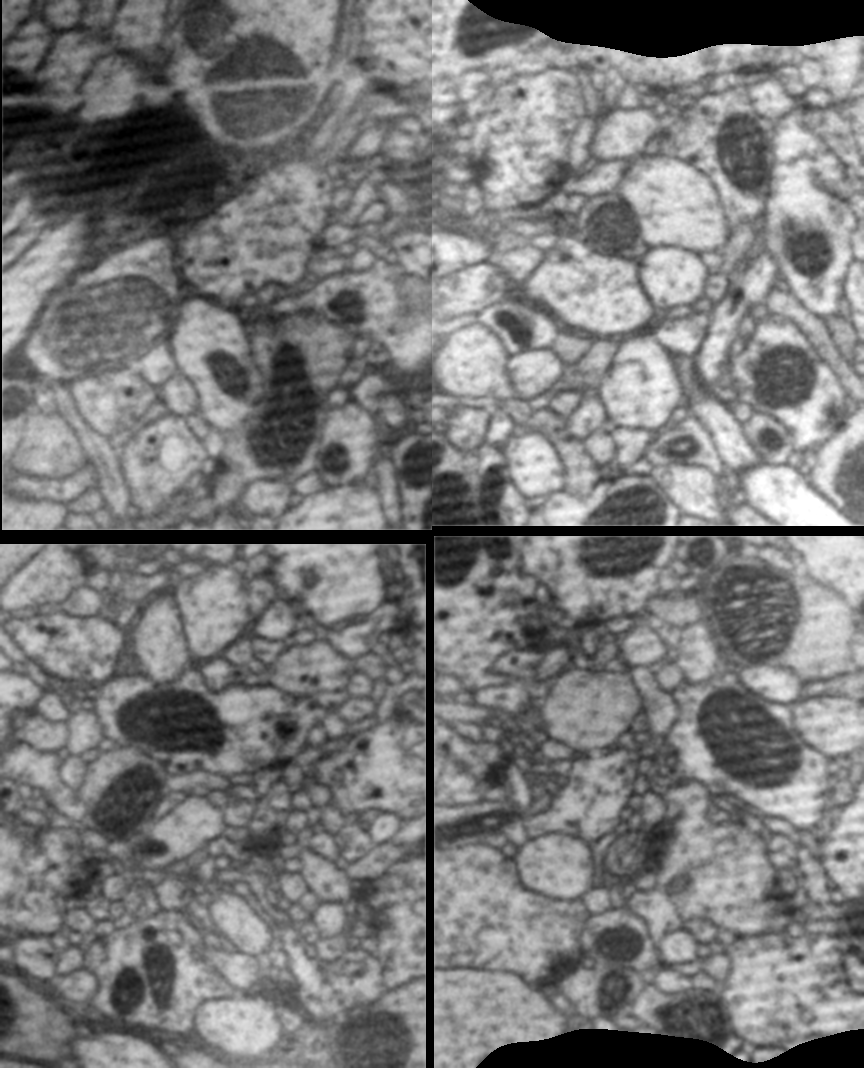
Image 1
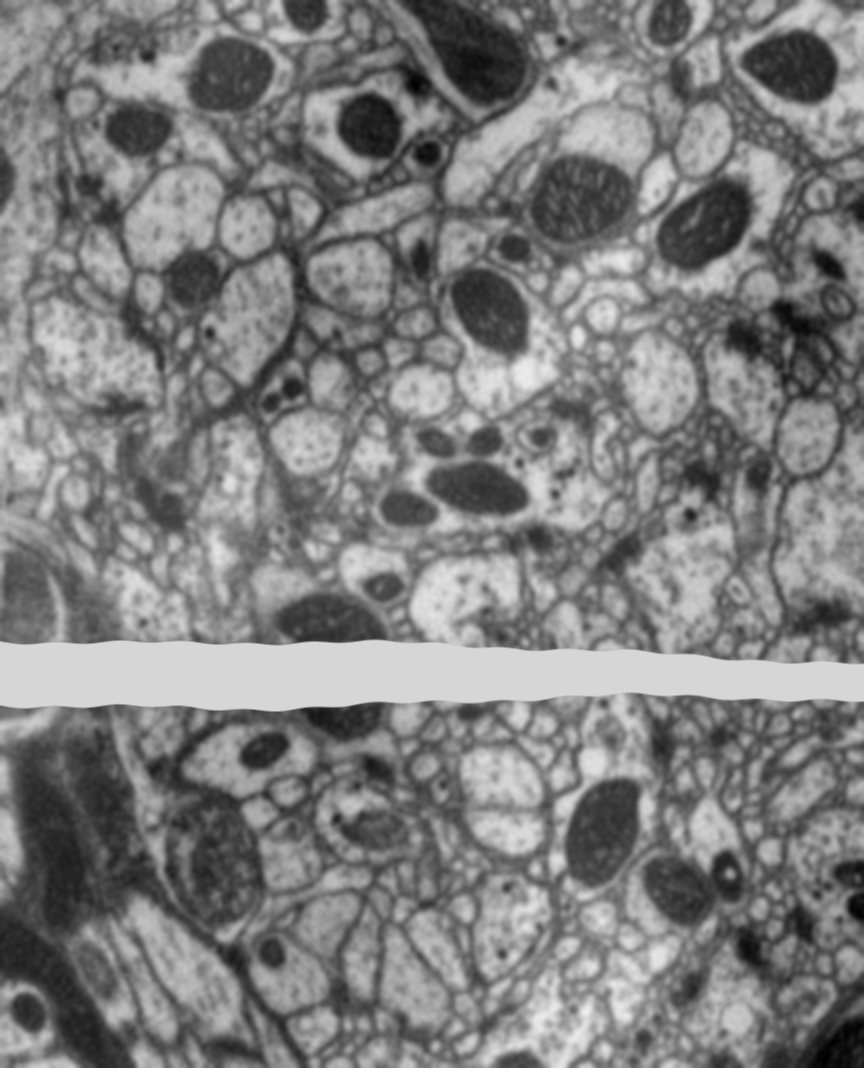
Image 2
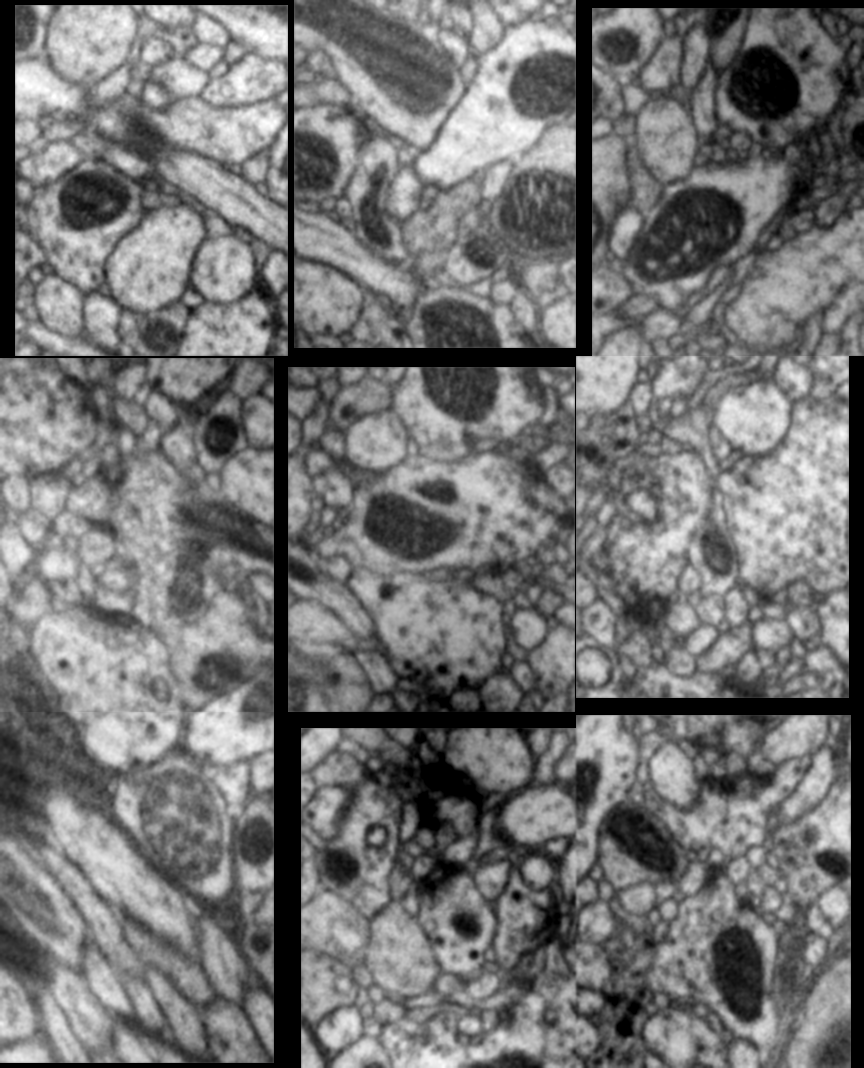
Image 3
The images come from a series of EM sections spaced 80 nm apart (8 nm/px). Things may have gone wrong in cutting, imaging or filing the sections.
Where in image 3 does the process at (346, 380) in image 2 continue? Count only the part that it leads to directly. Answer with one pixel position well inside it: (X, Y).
(267, 425)

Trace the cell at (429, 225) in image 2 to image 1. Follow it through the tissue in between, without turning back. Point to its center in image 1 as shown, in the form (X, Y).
(689, 443)

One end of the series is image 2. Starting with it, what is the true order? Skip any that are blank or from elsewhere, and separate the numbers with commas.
2, 1, 3

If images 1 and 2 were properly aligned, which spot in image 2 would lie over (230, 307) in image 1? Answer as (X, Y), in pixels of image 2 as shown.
(211, 728)

